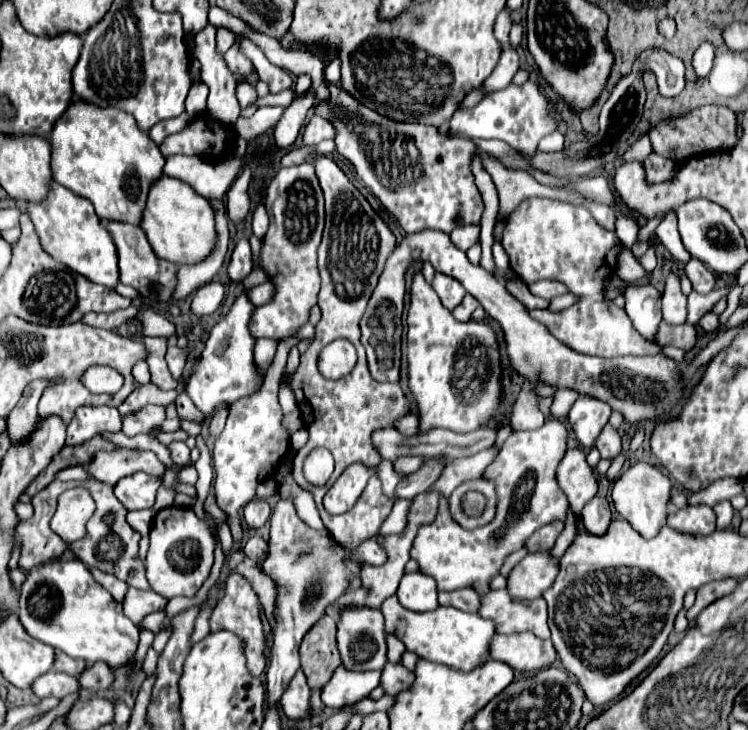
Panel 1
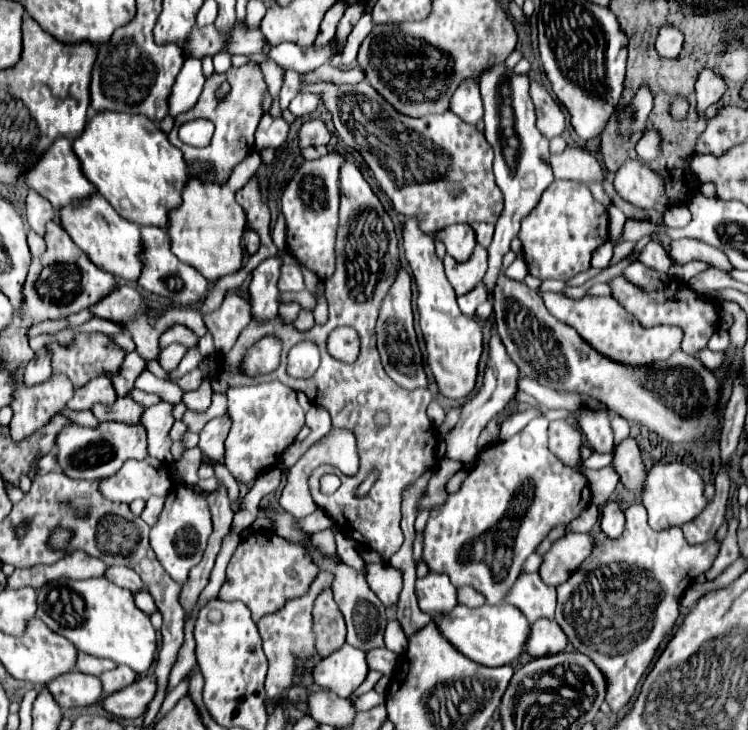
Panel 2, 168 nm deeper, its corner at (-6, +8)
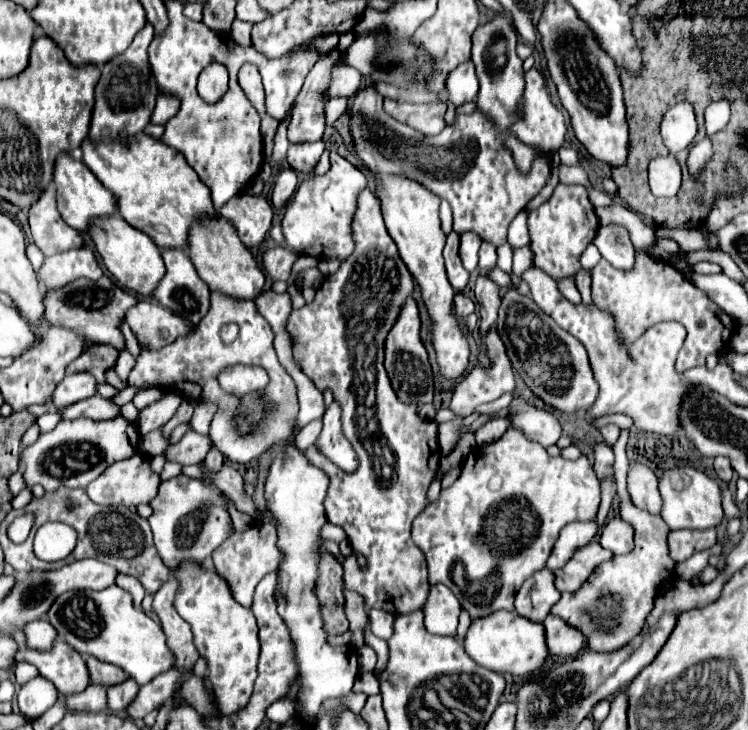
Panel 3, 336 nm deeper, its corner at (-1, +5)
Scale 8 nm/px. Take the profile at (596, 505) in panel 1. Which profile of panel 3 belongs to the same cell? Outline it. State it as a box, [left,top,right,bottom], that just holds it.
[600,518,634,554]

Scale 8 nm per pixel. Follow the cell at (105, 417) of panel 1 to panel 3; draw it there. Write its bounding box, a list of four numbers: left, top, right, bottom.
[52,372,96,408]

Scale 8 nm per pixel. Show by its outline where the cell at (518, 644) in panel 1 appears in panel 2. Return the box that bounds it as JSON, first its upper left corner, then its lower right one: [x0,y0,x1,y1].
[525,619,565,657]

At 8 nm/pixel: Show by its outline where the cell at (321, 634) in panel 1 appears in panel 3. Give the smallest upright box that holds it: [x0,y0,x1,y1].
[316,550,348,634]

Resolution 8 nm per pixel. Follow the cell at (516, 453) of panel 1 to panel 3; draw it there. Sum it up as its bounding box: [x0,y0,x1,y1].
[412,428,600,620]

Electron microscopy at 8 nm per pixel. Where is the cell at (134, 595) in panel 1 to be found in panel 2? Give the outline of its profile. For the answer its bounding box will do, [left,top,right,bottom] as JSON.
[105,565,145,595]

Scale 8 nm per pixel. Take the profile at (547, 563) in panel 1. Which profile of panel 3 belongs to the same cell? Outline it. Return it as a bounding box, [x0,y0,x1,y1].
[556,544,612,592]

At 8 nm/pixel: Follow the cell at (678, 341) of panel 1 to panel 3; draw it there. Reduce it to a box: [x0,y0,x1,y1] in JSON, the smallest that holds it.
[590,248,732,372]

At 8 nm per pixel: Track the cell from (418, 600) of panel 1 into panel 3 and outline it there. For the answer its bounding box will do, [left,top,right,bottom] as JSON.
[424,584,460,636]

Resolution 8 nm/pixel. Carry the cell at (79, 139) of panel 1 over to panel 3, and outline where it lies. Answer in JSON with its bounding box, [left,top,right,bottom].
[82,132,218,250]

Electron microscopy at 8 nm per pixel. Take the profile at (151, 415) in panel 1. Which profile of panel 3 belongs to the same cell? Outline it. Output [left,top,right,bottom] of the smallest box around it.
[58,396,118,420]

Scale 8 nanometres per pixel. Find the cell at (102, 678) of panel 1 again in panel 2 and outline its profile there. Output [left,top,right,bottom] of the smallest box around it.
[101,665,135,695]

